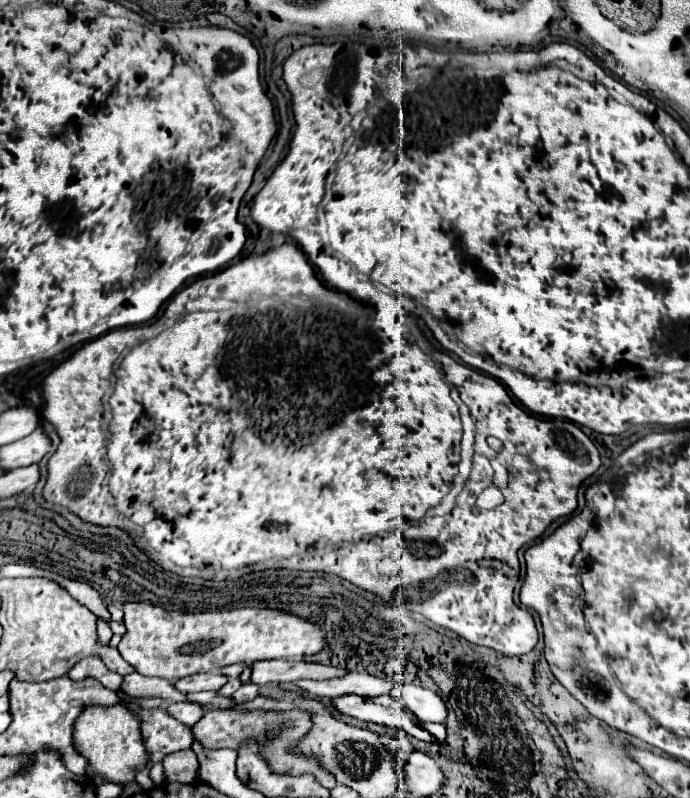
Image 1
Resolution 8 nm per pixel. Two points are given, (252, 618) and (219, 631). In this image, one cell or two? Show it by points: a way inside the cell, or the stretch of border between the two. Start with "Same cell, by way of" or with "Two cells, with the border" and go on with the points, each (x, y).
Same cell, by way of (244, 618), (230, 630)

